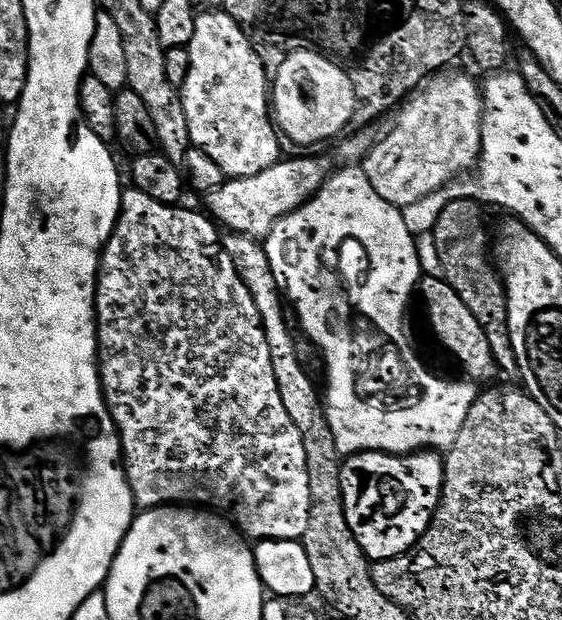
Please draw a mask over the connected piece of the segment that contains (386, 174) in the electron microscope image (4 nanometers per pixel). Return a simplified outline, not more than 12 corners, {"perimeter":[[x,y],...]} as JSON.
{"perimeter":[[432,78],[361,164],[400,209],[483,153],[480,84]]}

